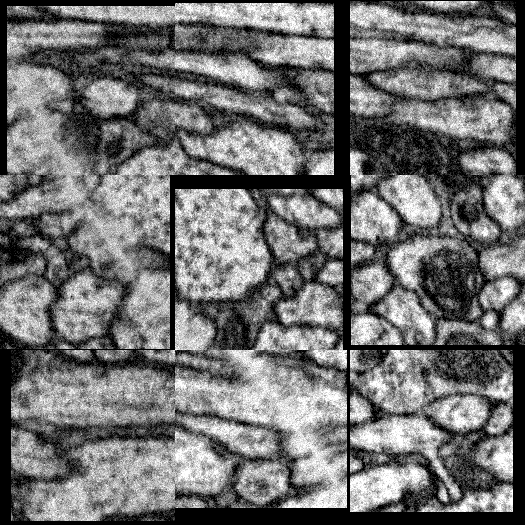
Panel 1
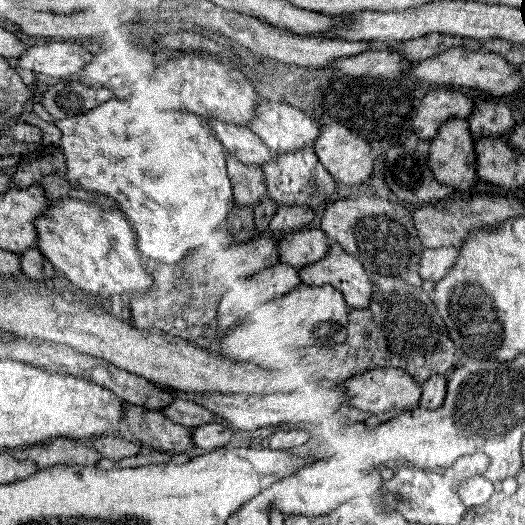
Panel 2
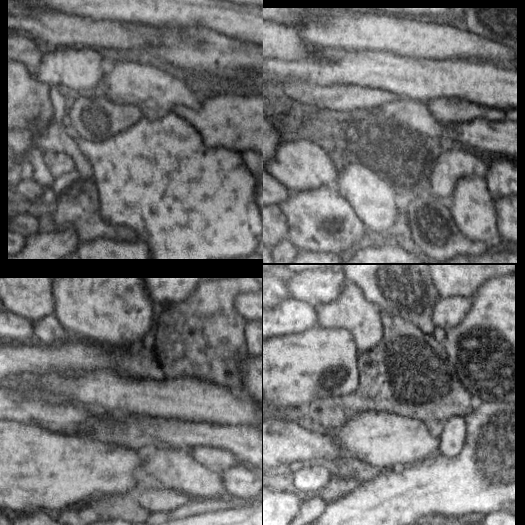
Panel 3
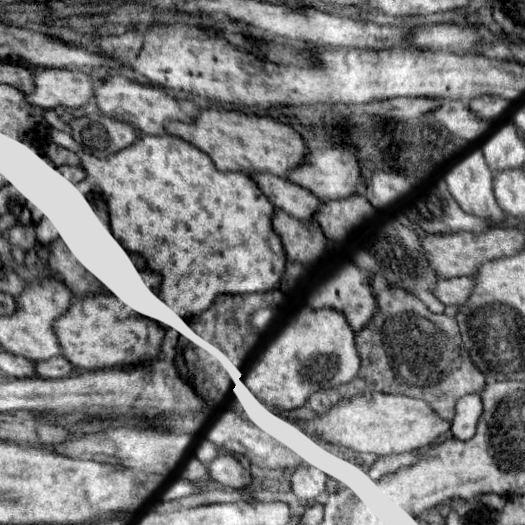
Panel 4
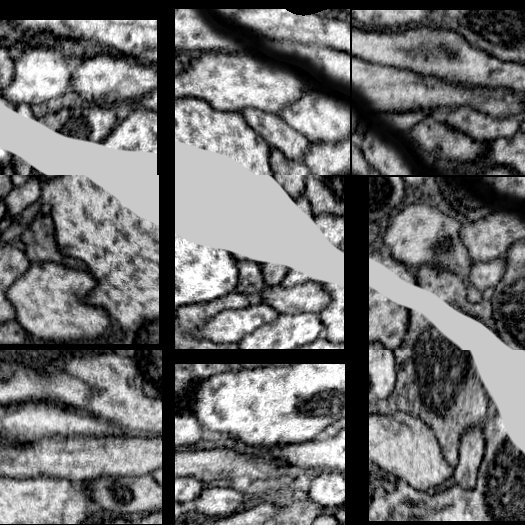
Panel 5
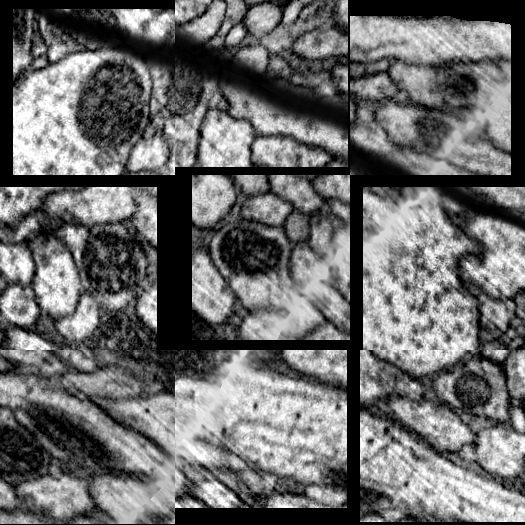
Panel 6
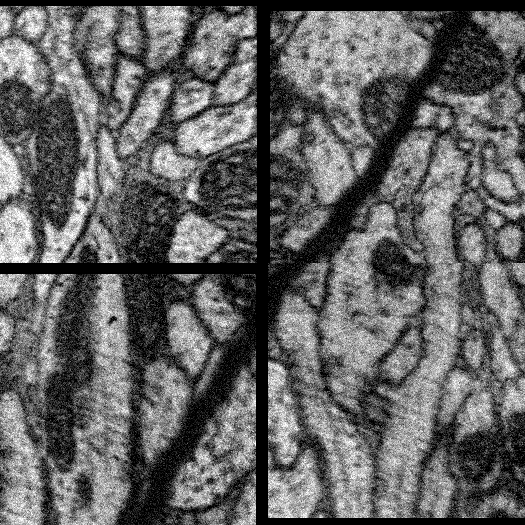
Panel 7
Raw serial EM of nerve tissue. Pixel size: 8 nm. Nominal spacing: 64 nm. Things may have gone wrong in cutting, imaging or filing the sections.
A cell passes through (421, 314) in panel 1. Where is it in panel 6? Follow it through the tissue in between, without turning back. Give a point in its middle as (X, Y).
(223, 150)

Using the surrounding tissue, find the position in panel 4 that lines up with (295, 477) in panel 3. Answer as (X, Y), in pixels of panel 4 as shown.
(295, 483)

